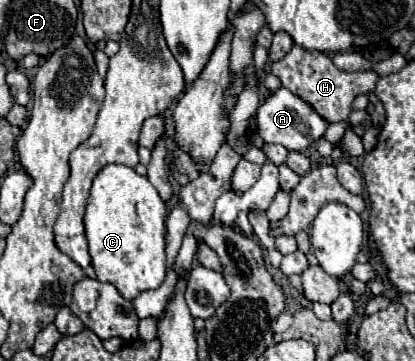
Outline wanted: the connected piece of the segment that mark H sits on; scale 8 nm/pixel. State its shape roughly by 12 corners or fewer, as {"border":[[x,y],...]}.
{"border":[[297,45],[271,65],[327,123],[373,93],[373,69],[341,71]]}

